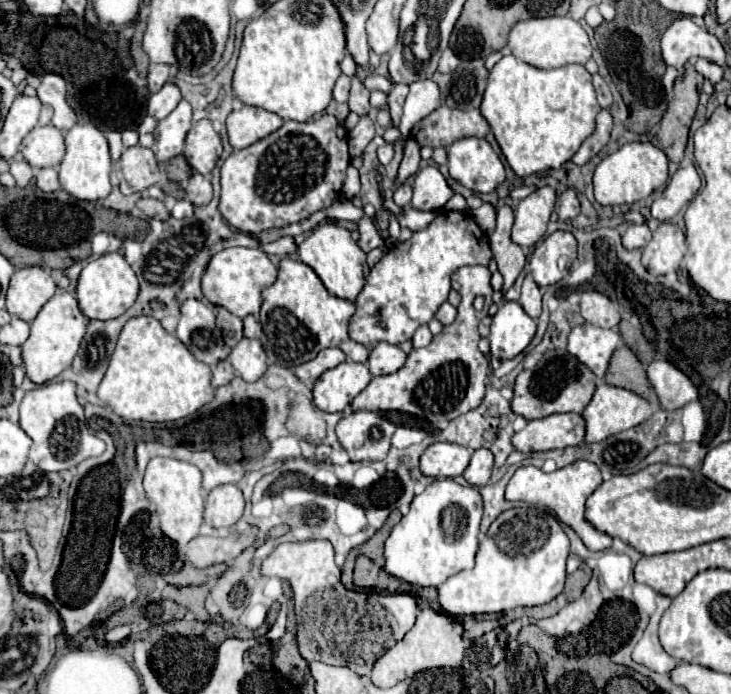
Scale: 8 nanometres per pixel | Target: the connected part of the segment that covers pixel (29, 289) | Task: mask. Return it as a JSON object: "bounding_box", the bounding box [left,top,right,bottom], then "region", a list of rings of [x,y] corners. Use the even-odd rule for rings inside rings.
{"bounding_box":[7,267,57,323],"region":[[[25,267],[15,271],[7,291],[7,311],[32,323],[41,307],[55,295],[57,285],[49,269]]]}

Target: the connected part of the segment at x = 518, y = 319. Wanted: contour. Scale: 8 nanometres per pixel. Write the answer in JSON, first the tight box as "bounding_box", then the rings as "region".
{"bounding_box":[491,301,535,359],"region":[[[505,301],[493,315],[491,323],[491,355],[497,359],[513,359],[535,337],[535,321],[517,301]]]}

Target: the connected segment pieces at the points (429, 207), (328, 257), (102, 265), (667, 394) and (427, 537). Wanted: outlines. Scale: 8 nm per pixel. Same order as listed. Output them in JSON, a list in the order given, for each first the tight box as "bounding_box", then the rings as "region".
[{"bounding_box":[411,165,455,211],"region":[[[427,165],[415,175],[411,207],[421,211],[439,211],[453,195],[455,191],[449,187],[443,173],[437,167]]]},{"bounding_box":[297,223,367,301],"region":[[[321,223],[317,229],[307,233],[307,237],[299,243],[297,255],[305,265],[309,265],[319,275],[319,279],[329,289],[329,293],[353,301],[359,295],[359,291],[363,289],[367,255],[353,241],[351,233],[345,227],[335,225],[335,223]]]},{"bounding_box":[77,253,139,319],"region":[[[107,253],[95,261],[91,261],[79,275],[77,283],[77,301],[89,319],[115,319],[125,313],[139,295],[139,281],[131,265],[125,261],[121,253]]]},{"bounding_box":[647,359,699,411],"region":[[[667,359],[653,361],[647,367],[647,377],[661,401],[661,407],[667,411],[681,409],[699,397],[699,391],[691,379]]]},{"bounding_box":[385,479,483,587],"region":[[[435,479],[419,493],[413,503],[411,511],[401,517],[401,521],[393,527],[389,539],[385,541],[385,571],[397,579],[419,587],[439,587],[451,575],[475,567],[475,555],[479,549],[479,525],[483,517],[483,497],[477,487],[461,485],[453,479]]]}]

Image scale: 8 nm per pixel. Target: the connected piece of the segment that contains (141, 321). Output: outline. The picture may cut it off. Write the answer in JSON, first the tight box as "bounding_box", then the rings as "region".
{"bounding_box":[97,315,213,423],"region":[[[139,315],[131,317],[119,335],[107,373],[97,391],[97,410],[101,413],[100,417],[115,423],[165,423],[195,413],[199,407],[213,401],[213,393],[211,369],[197,361],[193,353],[175,335],[167,333],[155,317]]]}

